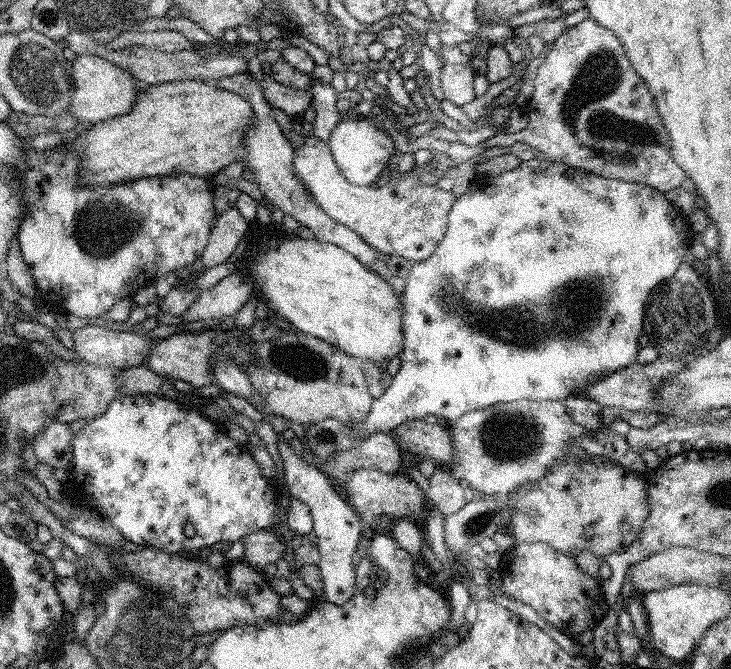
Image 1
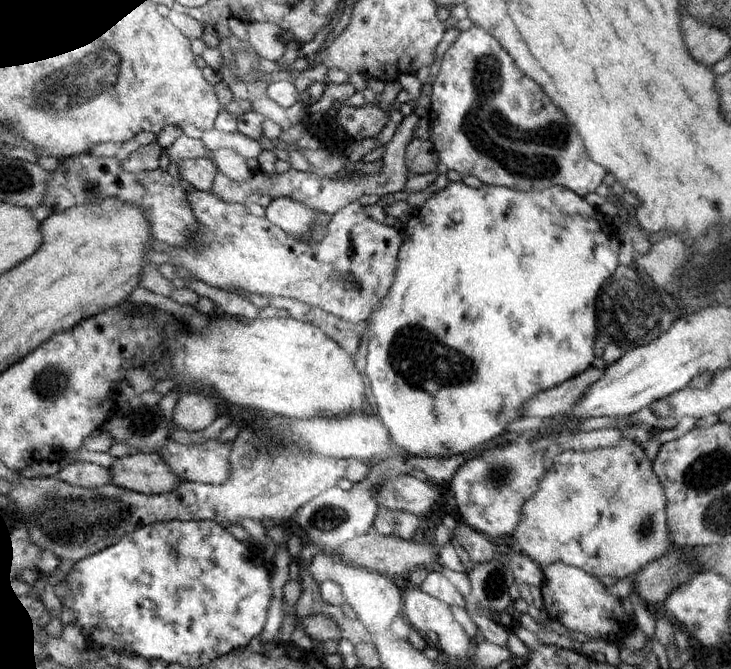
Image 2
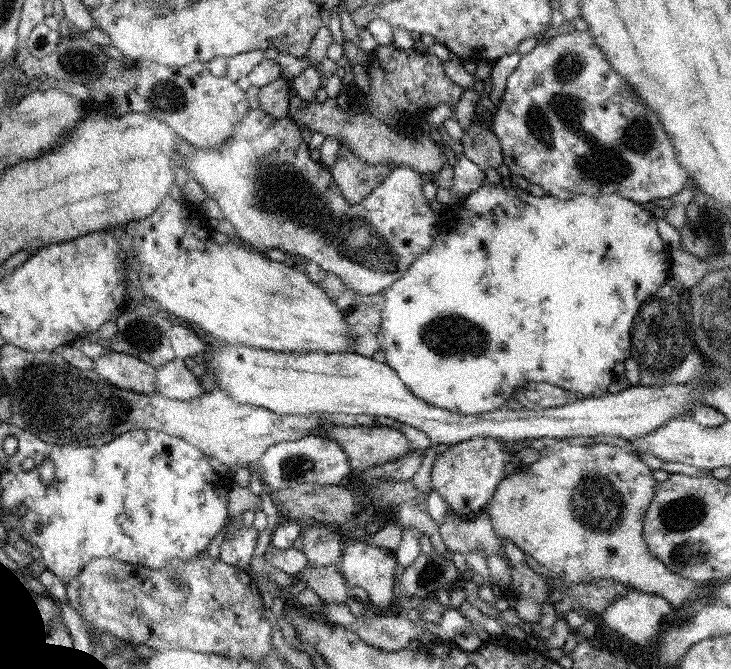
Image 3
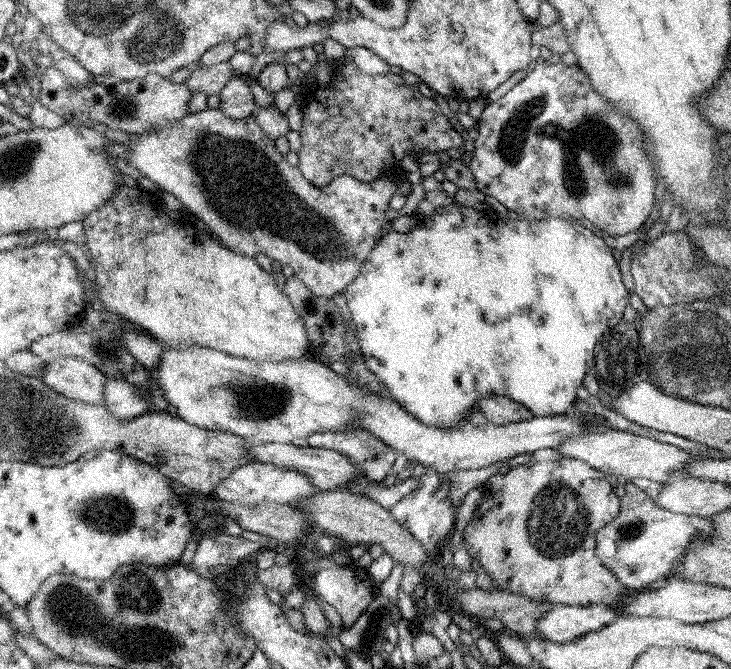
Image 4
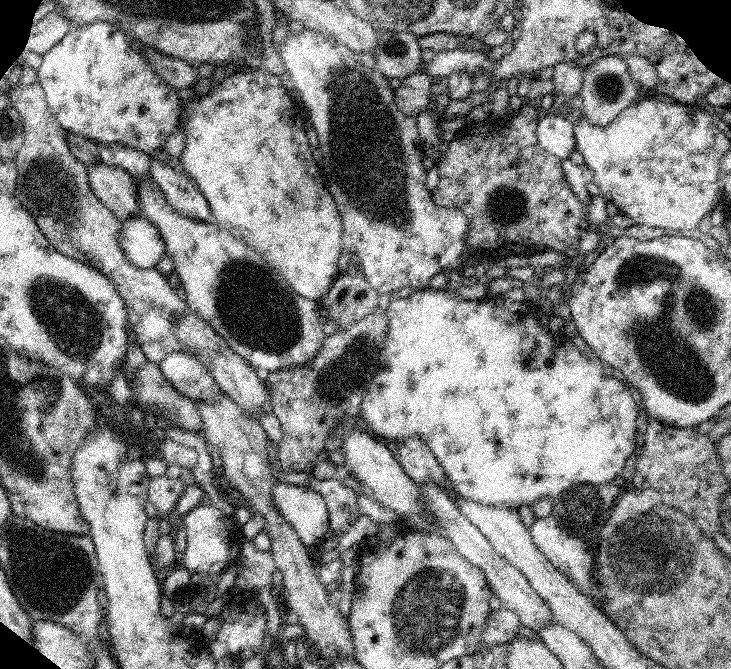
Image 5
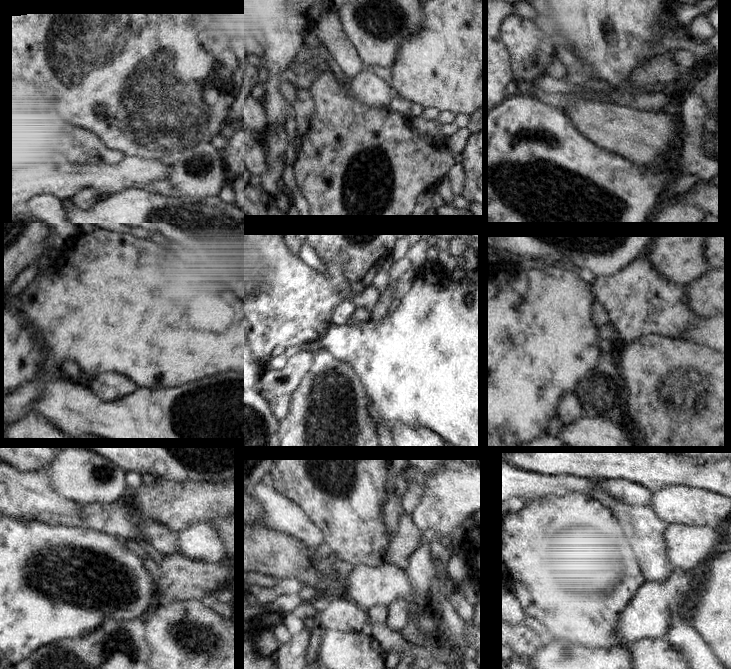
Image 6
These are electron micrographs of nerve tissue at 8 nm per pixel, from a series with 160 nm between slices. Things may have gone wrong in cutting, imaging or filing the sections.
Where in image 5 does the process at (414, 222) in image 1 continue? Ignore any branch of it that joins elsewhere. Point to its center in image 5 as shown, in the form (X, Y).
(372, 154)

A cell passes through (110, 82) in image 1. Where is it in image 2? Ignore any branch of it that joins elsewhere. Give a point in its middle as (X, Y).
(10, 234)

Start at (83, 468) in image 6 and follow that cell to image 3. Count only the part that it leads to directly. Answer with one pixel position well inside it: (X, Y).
(177, 381)

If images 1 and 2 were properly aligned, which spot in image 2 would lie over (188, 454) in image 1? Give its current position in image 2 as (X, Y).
(206, 562)

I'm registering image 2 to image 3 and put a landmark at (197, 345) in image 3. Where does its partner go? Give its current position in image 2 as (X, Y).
(191, 420)

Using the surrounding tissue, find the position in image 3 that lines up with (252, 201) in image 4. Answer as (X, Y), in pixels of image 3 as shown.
(276, 204)

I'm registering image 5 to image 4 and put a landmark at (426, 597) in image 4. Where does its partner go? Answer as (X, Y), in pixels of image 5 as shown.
(281, 594)

